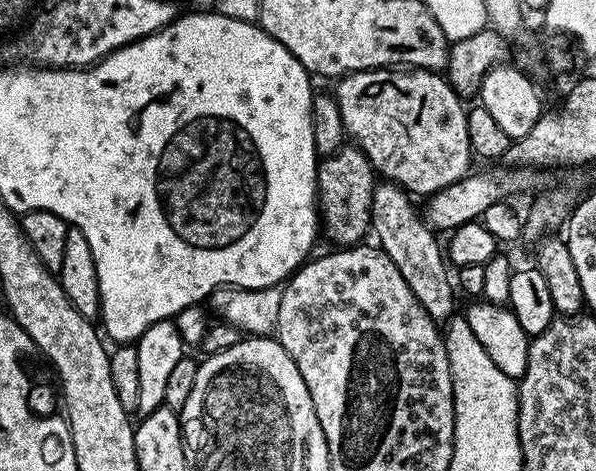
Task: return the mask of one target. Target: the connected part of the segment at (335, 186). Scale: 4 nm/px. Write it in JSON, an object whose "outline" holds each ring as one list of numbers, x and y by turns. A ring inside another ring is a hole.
{"outline":[[345,144,344,148,329,157,323,158,316,166,316,199,318,202,318,221,322,226,322,233,333,241,336,247,351,247,361,244,364,236,369,236,372,228,372,200,378,184,378,174,372,168,368,156,356,148,355,144]]}

